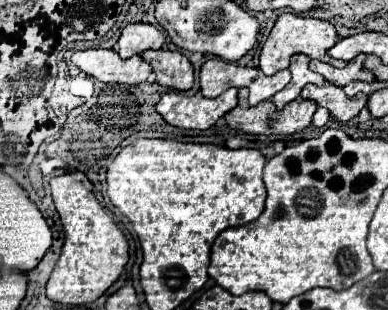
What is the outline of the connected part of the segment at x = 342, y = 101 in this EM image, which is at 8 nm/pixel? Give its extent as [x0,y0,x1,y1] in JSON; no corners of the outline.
[301,82,367,122]

